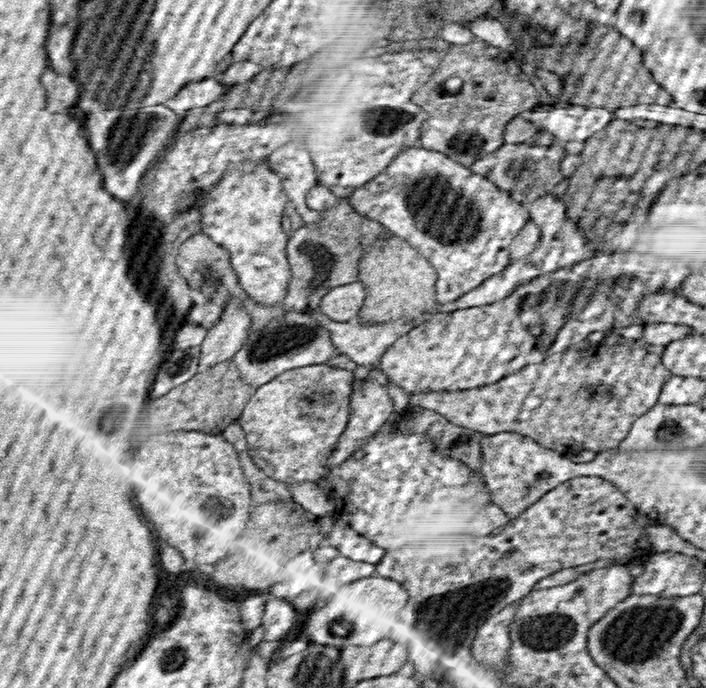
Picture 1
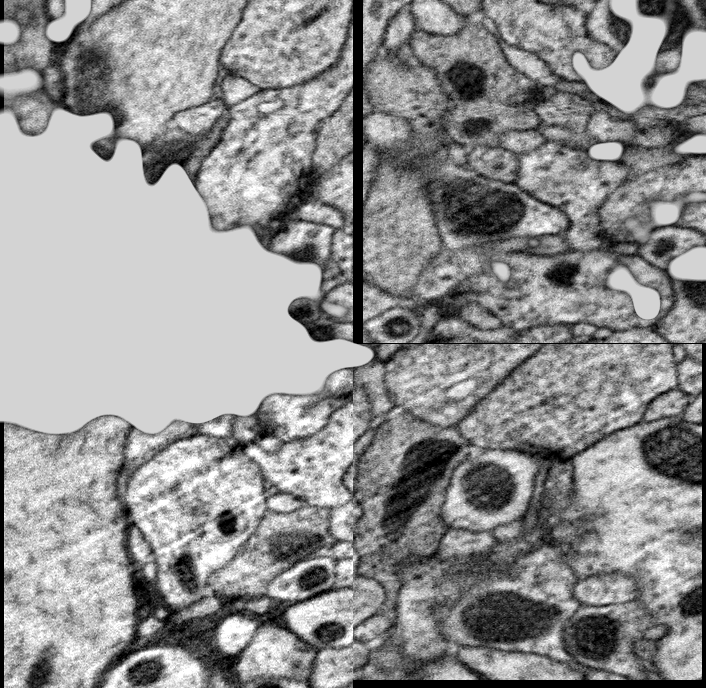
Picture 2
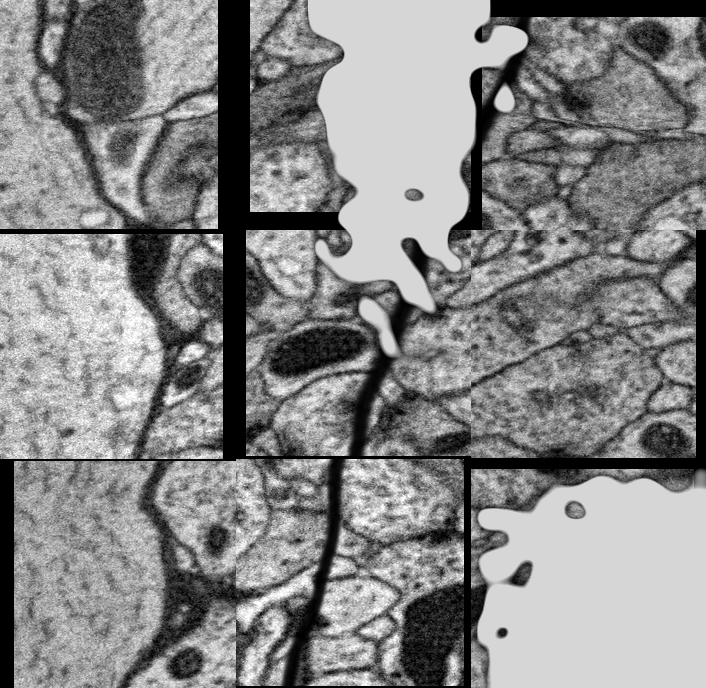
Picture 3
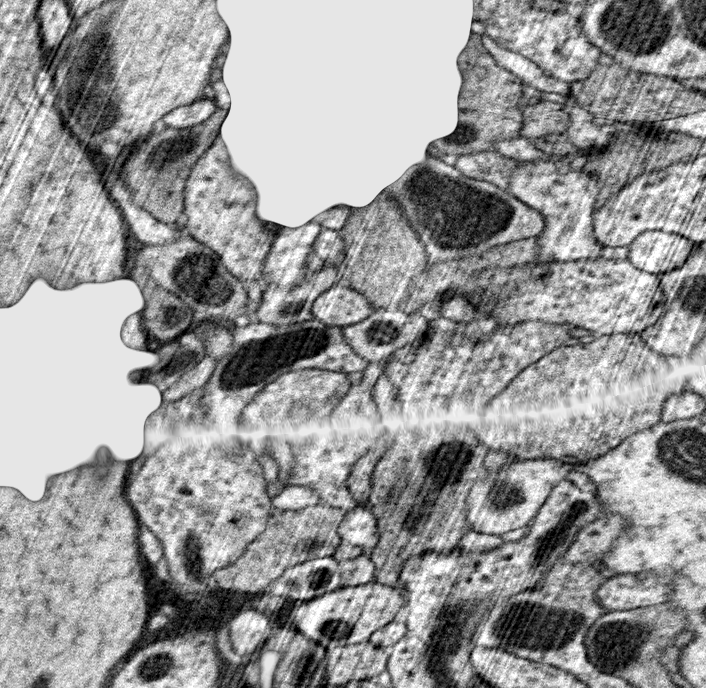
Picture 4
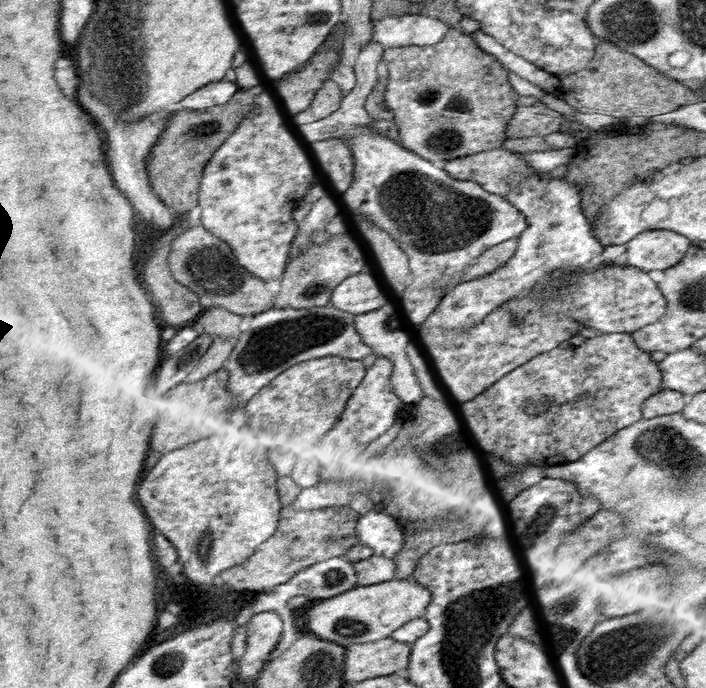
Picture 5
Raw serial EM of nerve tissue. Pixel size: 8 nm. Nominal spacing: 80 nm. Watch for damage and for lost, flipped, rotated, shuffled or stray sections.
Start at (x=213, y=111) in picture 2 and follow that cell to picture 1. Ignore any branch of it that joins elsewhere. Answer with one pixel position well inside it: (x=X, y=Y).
(x=205, y=92)

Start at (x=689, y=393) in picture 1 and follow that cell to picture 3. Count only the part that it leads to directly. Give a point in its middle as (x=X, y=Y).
(x=671, y=397)

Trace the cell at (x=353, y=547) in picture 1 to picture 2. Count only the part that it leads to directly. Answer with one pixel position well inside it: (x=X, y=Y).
(x=348, y=522)

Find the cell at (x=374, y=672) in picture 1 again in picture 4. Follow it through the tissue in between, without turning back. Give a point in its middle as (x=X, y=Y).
(x=359, y=662)

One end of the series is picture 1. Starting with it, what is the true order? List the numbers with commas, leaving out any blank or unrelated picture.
1, 3, 5, 4, 2

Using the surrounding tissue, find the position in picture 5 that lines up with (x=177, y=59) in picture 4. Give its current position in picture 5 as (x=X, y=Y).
(x=196, y=45)

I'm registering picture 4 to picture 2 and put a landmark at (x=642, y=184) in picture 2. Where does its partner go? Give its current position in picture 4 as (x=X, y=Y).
(x=625, y=187)

